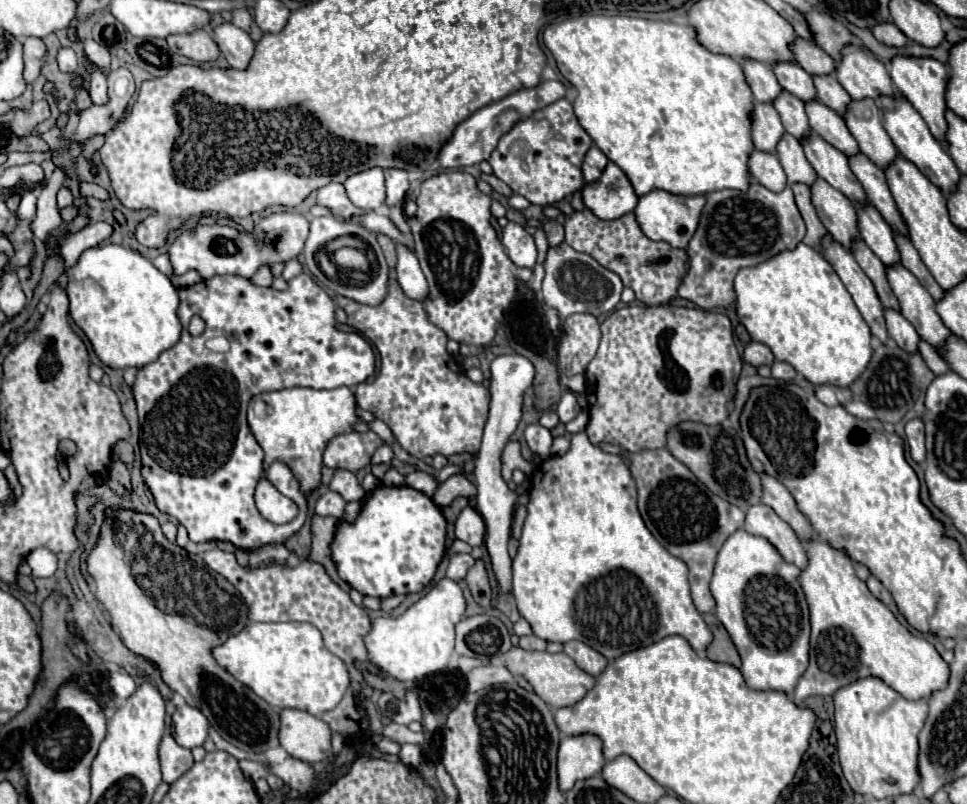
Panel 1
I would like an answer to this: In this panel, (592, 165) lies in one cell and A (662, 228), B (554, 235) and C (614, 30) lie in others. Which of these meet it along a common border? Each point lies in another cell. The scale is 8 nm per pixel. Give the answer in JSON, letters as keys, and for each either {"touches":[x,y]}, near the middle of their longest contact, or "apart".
{"A":"apart","B":"apart","C":{"touches":[602,151]}}

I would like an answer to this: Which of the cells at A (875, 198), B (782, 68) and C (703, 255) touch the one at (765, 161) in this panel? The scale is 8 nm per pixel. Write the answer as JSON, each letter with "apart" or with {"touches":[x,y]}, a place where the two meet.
{"A":"apart","B":"apart","C":{"touches":[767,187]}}

